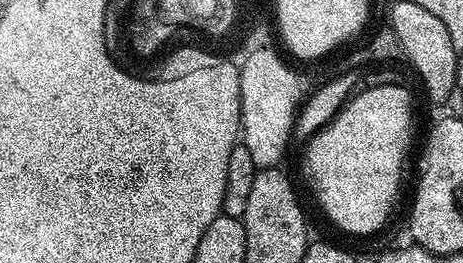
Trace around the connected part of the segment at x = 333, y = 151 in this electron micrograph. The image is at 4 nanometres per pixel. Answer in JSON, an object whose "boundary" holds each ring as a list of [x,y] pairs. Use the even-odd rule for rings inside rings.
{"boundary":[[[398,85],[357,90],[331,120],[307,140],[308,171],[316,182],[316,199],[325,217],[348,235],[372,235],[382,230],[384,222],[392,215],[392,206],[400,191],[400,178],[404,175],[408,142],[412,139],[412,95],[408,90],[407,86]]]}

